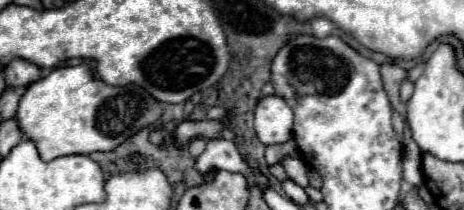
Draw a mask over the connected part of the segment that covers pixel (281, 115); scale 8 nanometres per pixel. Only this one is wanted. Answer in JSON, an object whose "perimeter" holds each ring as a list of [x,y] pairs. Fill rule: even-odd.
{"perimeter":[[[269,95],[259,99],[255,107],[255,133],[263,145],[287,143],[291,139],[291,127],[293,111],[281,97]]]}

